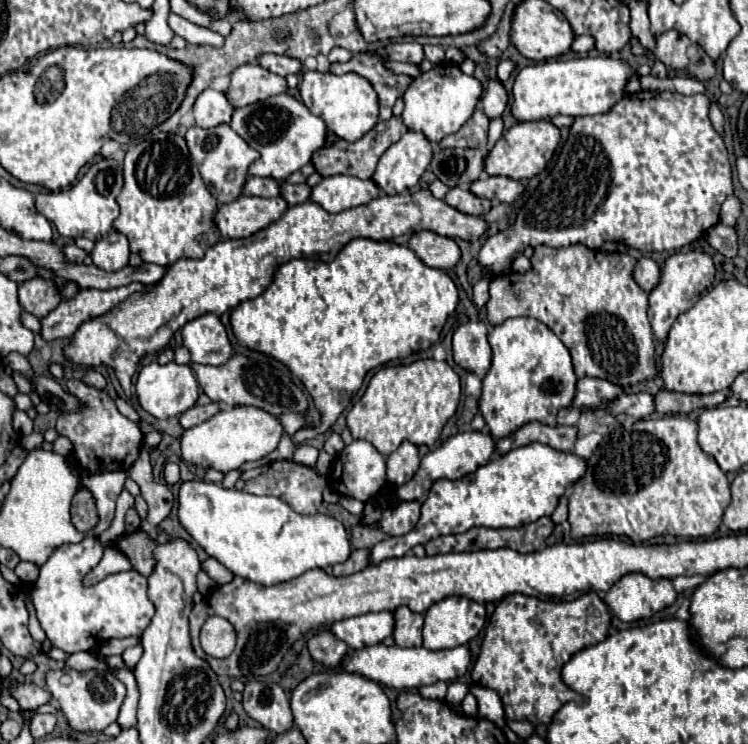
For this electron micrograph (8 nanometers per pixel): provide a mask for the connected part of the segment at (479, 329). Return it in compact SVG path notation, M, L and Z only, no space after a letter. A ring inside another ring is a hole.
M484 322L460 324L452 336L454 362L474 372L478 378L484 378L492 362L492 348L488 346L488 326Z

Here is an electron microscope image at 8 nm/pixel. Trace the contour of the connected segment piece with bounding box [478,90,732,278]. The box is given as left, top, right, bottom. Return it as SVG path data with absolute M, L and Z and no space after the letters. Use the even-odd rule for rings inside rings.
M640 90L626 94L606 114L576 118L556 166L526 200L514 226L490 236L480 248L478 264L484 278L510 272L514 258L518 258L524 248L540 244L552 248L584 244L598 250L604 242L622 240L640 252L682 250L684 246L692 246L718 222L720 206L732 194L728 150L710 124L708 104L706 94L682 96L676 92Z

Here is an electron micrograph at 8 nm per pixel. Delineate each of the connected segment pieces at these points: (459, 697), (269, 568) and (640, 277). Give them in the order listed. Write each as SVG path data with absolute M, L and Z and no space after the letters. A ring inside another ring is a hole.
M450 682L448 684L448 692L446 692L446 700L450 704L460 704L466 694L468 694L468 686L466 684L462 684L462 682Z
M188 480L180 484L178 492L178 520L186 528L186 532L204 548L204 552L216 558L222 566L226 566L234 576L246 578L250 582L272 586L280 582L288 582L292 578L302 576L312 568L328 570L338 562L344 562L352 552L348 534L344 526L326 514L302 516L294 512L284 500L276 496L256 496L234 488L224 488L220 484L208 480Z
M640 258L638 264L636 264L636 270L634 270L634 280L642 290L650 292L660 282L658 264L652 258Z

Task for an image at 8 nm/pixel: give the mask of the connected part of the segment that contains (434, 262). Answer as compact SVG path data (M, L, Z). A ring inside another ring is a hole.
M416 232L408 244L416 256L430 268L450 270L460 260L460 248L452 238L444 238L436 232Z

